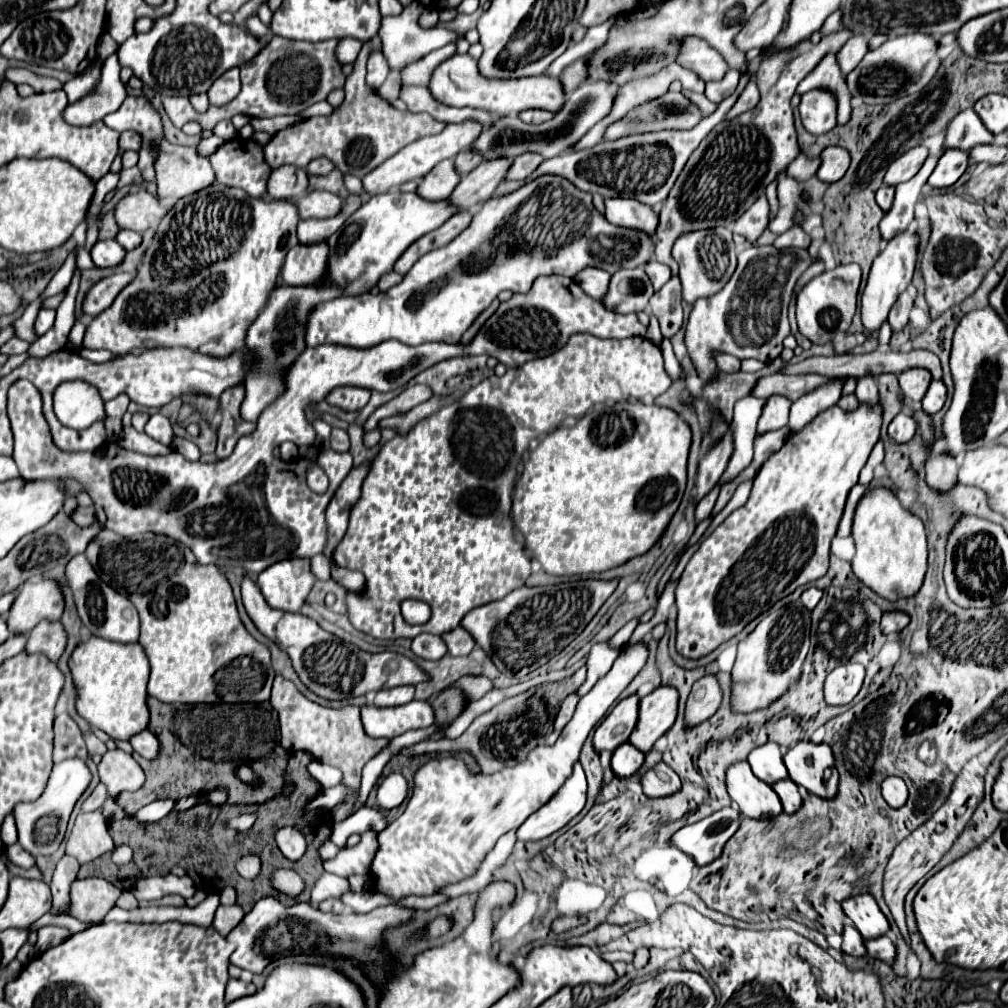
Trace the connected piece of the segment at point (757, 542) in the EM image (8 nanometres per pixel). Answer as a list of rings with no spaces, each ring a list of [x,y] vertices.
[[[837,405],[825,409],[823,413],[819,413],[815,417],[815,421],[811,421],[803,431],[799,433],[793,433],[787,443],[777,451],[773,453],[765,463],[763,467],[759,469],[757,477],[755,477],[755,483],[753,483],[753,489],[751,489],[751,495],[749,495],[749,501],[735,509],[709,537],[705,537],[699,545],[699,549],[693,553],[693,557],[689,559],[683,575],[679,577],[679,583],[675,587],[675,605],[677,605],[677,637],[675,637],[675,649],[679,655],[687,657],[687,659],[699,659],[699,657],[705,657],[709,655],[711,651],[715,651],[721,643],[729,641],[731,637],[739,635],[745,625],[749,625],[755,617],[759,617],[761,613],[765,613],[767,609],[771,609],[779,599],[787,597],[789,593],[793,593],[797,587],[805,585],[805,583],[811,583],[819,577],[823,577],[827,573],[827,567],[829,567],[829,545],[831,545],[831,539],[837,531],[837,525],[839,525],[839,519],[843,515],[843,507],[845,507],[845,499],[849,495],[849,491],[857,485],[857,479],[859,479],[859,471],[863,469],[873,445],[879,441],[879,429],[881,429],[881,405],[877,407],[867,407],[867,405],[859,405],[857,411],[853,413],[845,413],[843,409],[839,409]]]

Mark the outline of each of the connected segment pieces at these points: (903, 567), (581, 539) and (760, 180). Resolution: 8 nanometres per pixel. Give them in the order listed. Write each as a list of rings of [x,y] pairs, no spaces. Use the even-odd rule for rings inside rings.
[[[889,489],[865,493],[855,511],[853,537],[857,547],[853,573],[879,597],[897,601],[903,597],[913,597],[921,589],[927,571],[927,541],[923,521],[905,511],[895,493]]]
[[[643,403],[595,405],[583,417],[579,417],[573,427],[559,427],[559,429],[551,431],[535,449],[529,451],[529,457],[525,461],[525,469],[523,469],[521,477],[517,479],[515,491],[513,491],[513,507],[511,507],[513,523],[523,533],[525,547],[539,559],[543,571],[547,571],[549,575],[601,573],[605,569],[611,569],[615,565],[621,565],[621,563],[629,561],[631,557],[647,553],[655,545],[655,541],[659,539],[659,535],[663,533],[663,529],[667,527],[669,519],[673,517],[673,513],[677,511],[677,507],[681,503],[681,497],[683,497],[683,491],[685,491],[685,483],[687,483],[689,445],[691,445],[691,429],[673,409],[659,407],[659,405],[643,405]]]
[[[839,29],[835,33],[825,35],[819,45],[811,41],[803,41],[797,47],[775,53],[775,57],[767,57],[763,61],[763,71],[757,75],[757,85],[761,91],[761,101],[755,109],[719,123],[691,153],[683,173],[671,189],[671,199],[665,199],[659,229],[655,231],[655,259],[667,263],[671,273],[679,273],[677,263],[671,257],[671,247],[675,239],[683,233],[727,227],[737,221],[757,199],[765,193],[765,187],[789,167],[789,163],[799,155],[797,135],[793,127],[793,111],[791,97],[799,85],[799,81],[819,65],[819,61],[827,53],[837,53],[847,39],[851,39],[851,29]]]

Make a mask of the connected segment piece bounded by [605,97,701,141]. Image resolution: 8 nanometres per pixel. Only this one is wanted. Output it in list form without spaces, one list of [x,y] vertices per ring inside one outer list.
[[[659,97],[633,109],[631,113],[627,113],[625,117],[621,117],[619,121],[615,121],[605,129],[605,141],[615,141],[619,137],[627,137],[643,131],[693,129],[701,121],[701,113],[693,109],[689,103],[681,101],[679,103],[681,111],[673,111],[673,109],[665,111],[665,107],[671,107],[669,103],[671,101],[665,101],[665,97]]]

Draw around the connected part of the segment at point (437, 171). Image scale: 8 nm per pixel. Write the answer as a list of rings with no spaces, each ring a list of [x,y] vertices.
[[[445,159],[423,177],[423,181],[419,183],[417,195],[425,197],[427,201],[441,201],[451,195],[451,191],[457,187],[459,181],[461,181],[461,175],[457,173],[455,163],[451,159]]]

